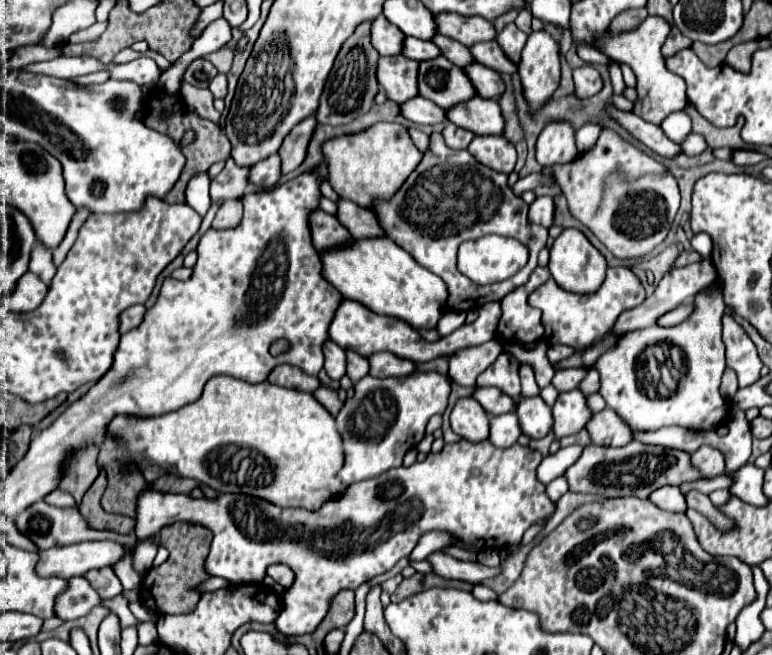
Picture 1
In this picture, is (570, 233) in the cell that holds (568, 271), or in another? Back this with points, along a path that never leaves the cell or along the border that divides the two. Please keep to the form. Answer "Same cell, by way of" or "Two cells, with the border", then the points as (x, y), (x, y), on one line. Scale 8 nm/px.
Same cell, by way of (571, 252)

